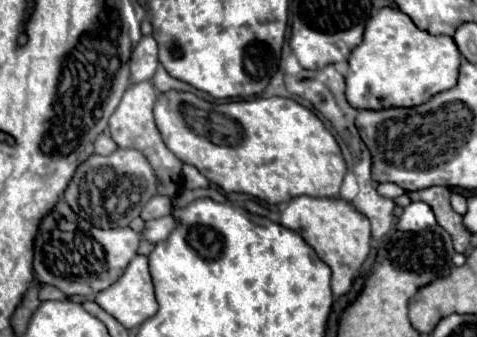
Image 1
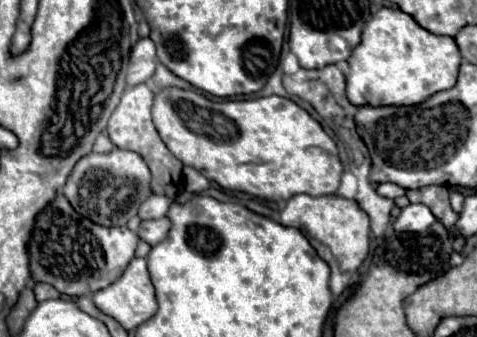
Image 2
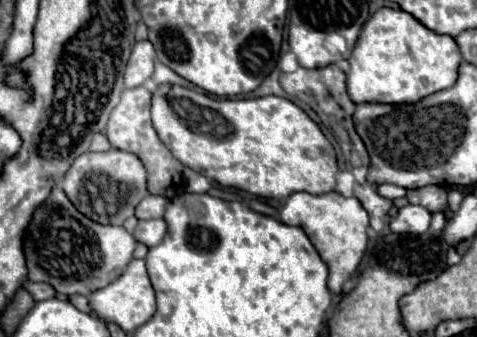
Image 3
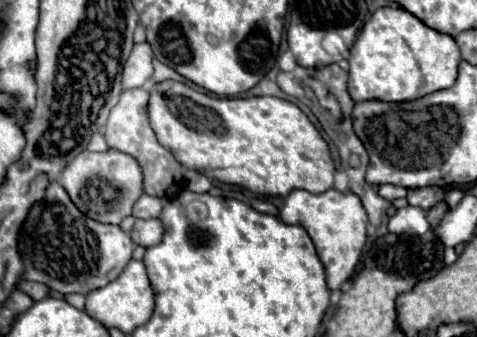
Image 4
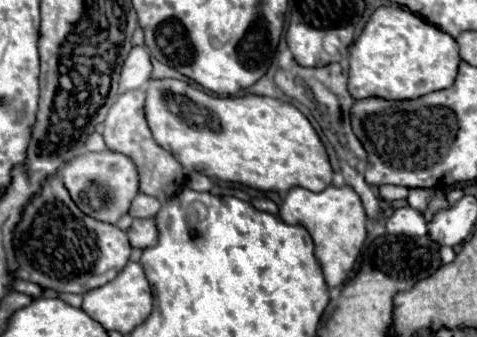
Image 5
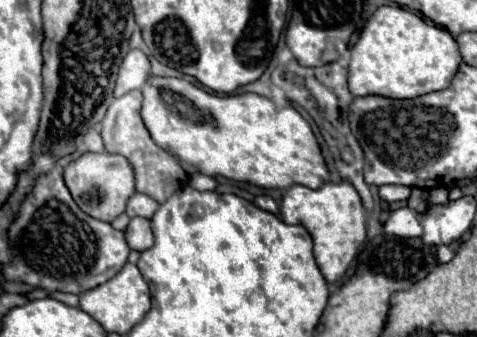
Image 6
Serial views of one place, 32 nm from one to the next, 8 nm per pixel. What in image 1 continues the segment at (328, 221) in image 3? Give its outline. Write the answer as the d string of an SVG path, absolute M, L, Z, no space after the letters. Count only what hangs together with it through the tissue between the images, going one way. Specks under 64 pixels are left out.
M296 196L286 204L284 212L280 214L280 224L302 234L302 238L316 250L320 260L330 266L330 286L334 296L342 296L350 290L354 274L360 270L370 252L370 222L364 214L360 214L350 202L342 198Z

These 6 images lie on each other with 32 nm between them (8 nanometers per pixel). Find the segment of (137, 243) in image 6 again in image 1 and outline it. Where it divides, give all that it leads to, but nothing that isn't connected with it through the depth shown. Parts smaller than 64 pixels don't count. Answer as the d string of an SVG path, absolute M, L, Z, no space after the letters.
M164 216L164 218L158 218L158 220L148 220L144 230L142 230L142 236L152 242L152 244L158 244L160 240L166 240L168 234L174 230L176 222L172 216Z

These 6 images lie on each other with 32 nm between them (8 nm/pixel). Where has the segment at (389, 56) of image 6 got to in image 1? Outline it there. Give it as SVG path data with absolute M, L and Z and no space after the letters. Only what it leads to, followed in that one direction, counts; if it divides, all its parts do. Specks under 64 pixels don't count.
M382 8L378 10L372 20L368 22L368 28L364 28L364 40L360 46L356 46L348 58L350 72L346 76L346 100L356 108L412 108L428 102L434 94L444 92L452 88L458 80L458 68L460 68L460 52L458 46L450 36L432 36L424 30L420 30L410 16L400 12L398 8Z

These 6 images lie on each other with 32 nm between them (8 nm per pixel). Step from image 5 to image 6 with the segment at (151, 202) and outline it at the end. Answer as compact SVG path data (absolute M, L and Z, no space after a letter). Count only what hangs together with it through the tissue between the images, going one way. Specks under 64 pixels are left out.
M134 194L134 196L130 196L130 200L128 200L128 208L126 208L126 214L130 216L130 218L134 218L134 216L140 216L140 218L152 218L152 214L156 212L156 208L158 208L158 202L156 200L152 200L150 196L146 196L146 194Z

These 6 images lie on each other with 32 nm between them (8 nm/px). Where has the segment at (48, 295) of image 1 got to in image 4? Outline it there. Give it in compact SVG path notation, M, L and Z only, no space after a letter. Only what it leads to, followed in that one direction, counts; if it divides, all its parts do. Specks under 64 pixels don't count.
M18 280L16 288L18 288L18 290L22 290L22 292L26 292L26 294L28 294L32 300L42 300L42 298L46 298L46 296L48 296L48 286L38 284L38 282Z

